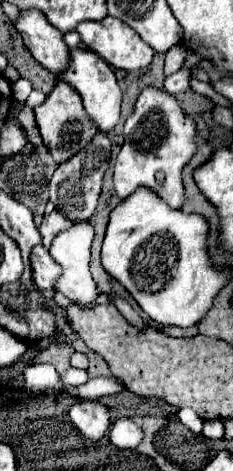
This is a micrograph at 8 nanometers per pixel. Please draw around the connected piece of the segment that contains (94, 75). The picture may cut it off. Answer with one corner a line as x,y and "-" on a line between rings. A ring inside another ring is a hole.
71,48
71,56
73,56
71,68
65,74
61,74
57,80
69,82
81,94
85,110
87,110
91,122
97,126
97,130
101,134
109,134
115,128
117,120
119,120
121,88
117,84
117,78
113,74
113,70
109,68
109,64
105,64
97,54
93,54
85,48

